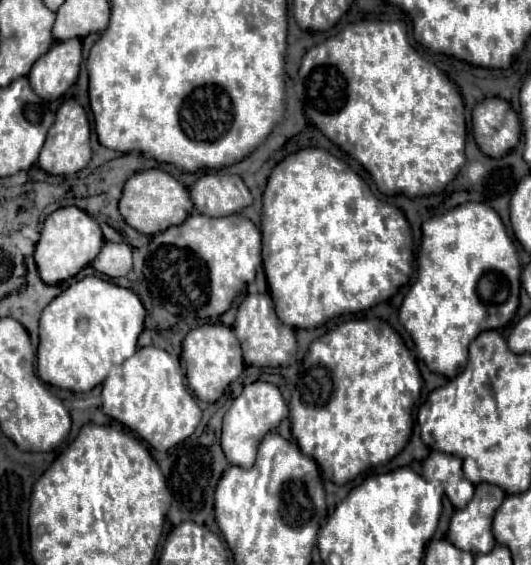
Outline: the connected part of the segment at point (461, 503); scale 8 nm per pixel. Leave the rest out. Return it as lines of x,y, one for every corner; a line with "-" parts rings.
463,474
451,476
445,484
445,494
455,508
465,508
473,496
473,484
467,478
463,478

